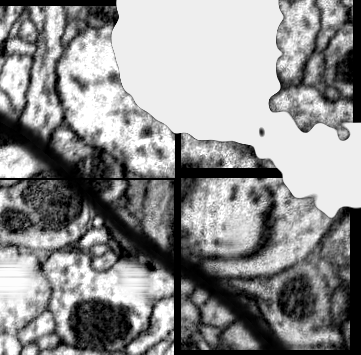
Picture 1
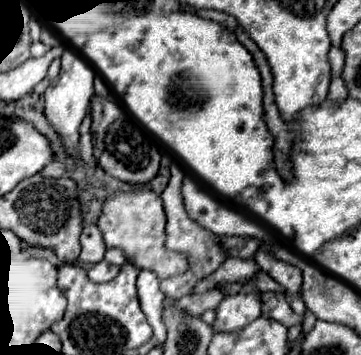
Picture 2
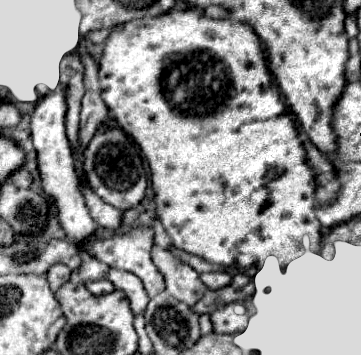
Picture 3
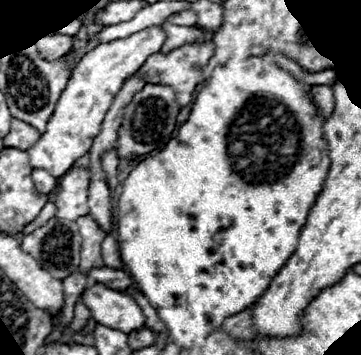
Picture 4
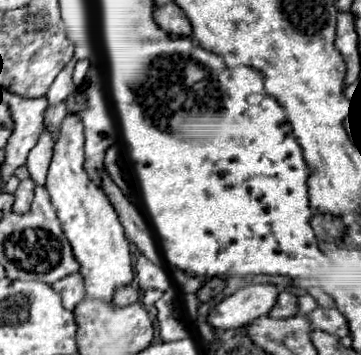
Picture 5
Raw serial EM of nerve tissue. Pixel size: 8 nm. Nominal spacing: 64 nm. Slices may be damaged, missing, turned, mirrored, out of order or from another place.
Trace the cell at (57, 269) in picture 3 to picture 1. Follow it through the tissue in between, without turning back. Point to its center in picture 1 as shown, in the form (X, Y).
(51, 209)

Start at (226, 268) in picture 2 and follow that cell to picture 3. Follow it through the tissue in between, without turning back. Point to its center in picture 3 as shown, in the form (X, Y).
(212, 280)

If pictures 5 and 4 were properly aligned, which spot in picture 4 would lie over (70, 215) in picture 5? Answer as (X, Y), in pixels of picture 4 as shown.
(72, 90)

